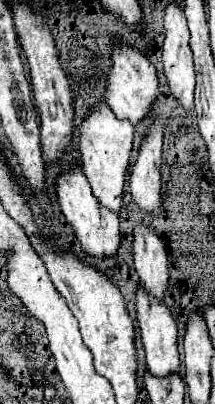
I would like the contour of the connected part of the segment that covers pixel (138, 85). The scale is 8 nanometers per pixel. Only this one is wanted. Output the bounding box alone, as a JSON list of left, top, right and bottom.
[107,45,159,125]

